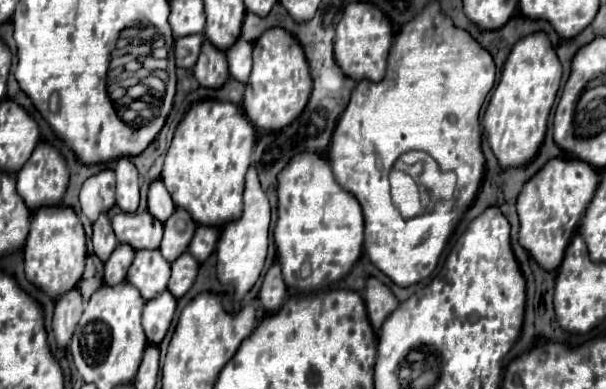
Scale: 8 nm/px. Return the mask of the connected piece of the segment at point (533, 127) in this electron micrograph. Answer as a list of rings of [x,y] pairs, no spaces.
[[[539,32],[519,40],[503,66],[501,80],[491,96],[483,120],[485,136],[501,168],[523,168],[535,158],[545,140],[547,118],[555,102],[559,84],[561,64],[555,50],[551,48],[549,38]]]

